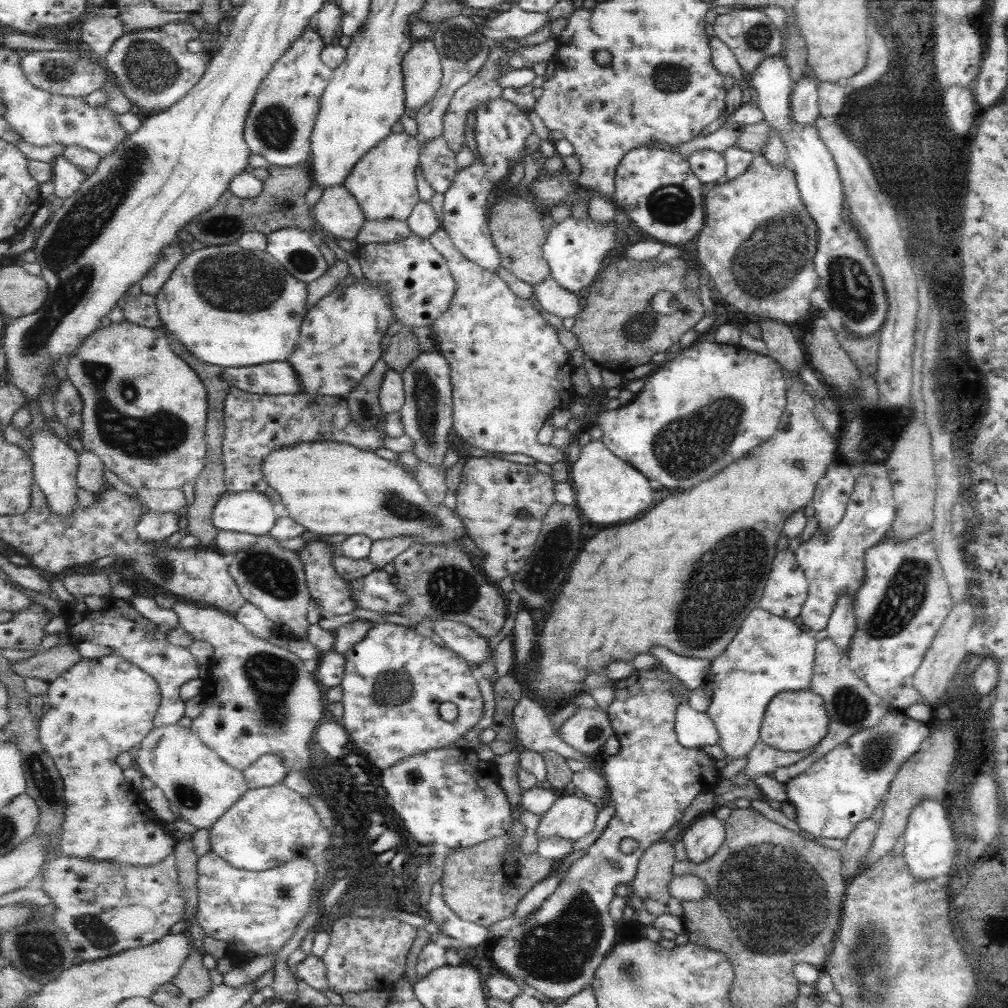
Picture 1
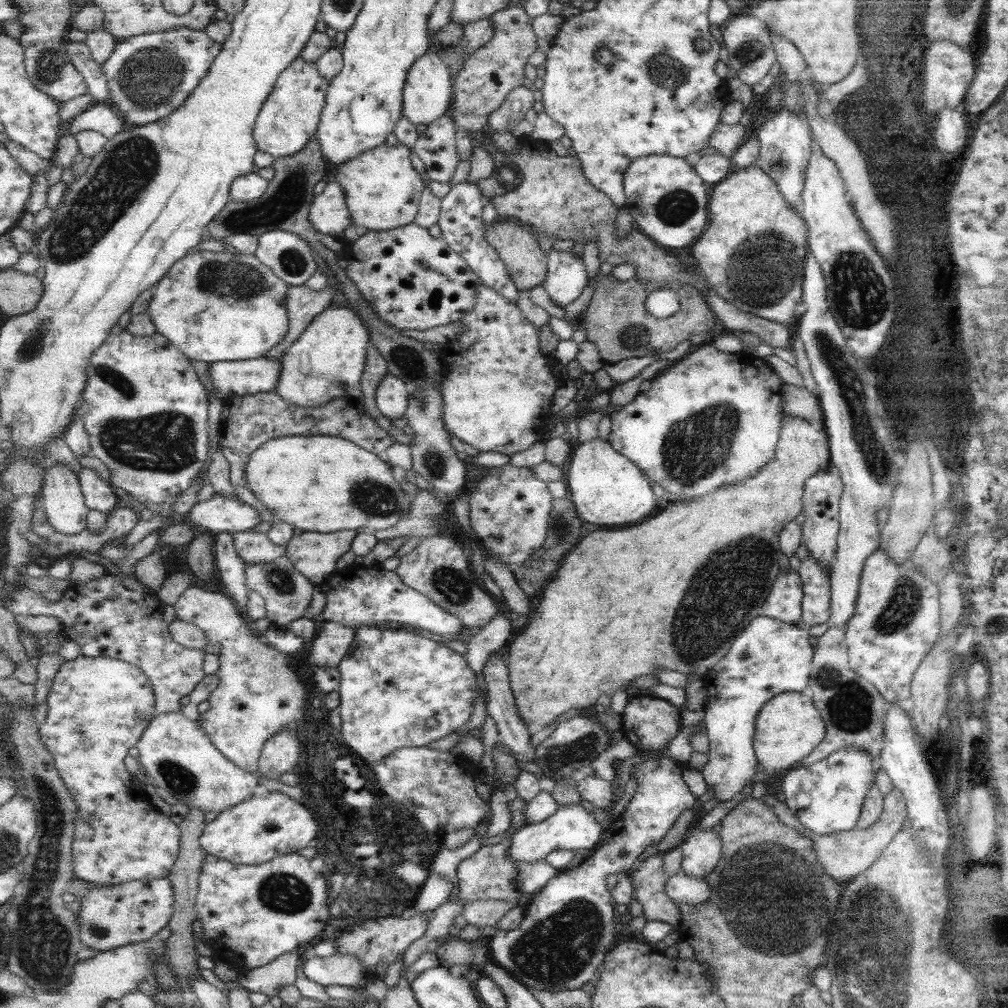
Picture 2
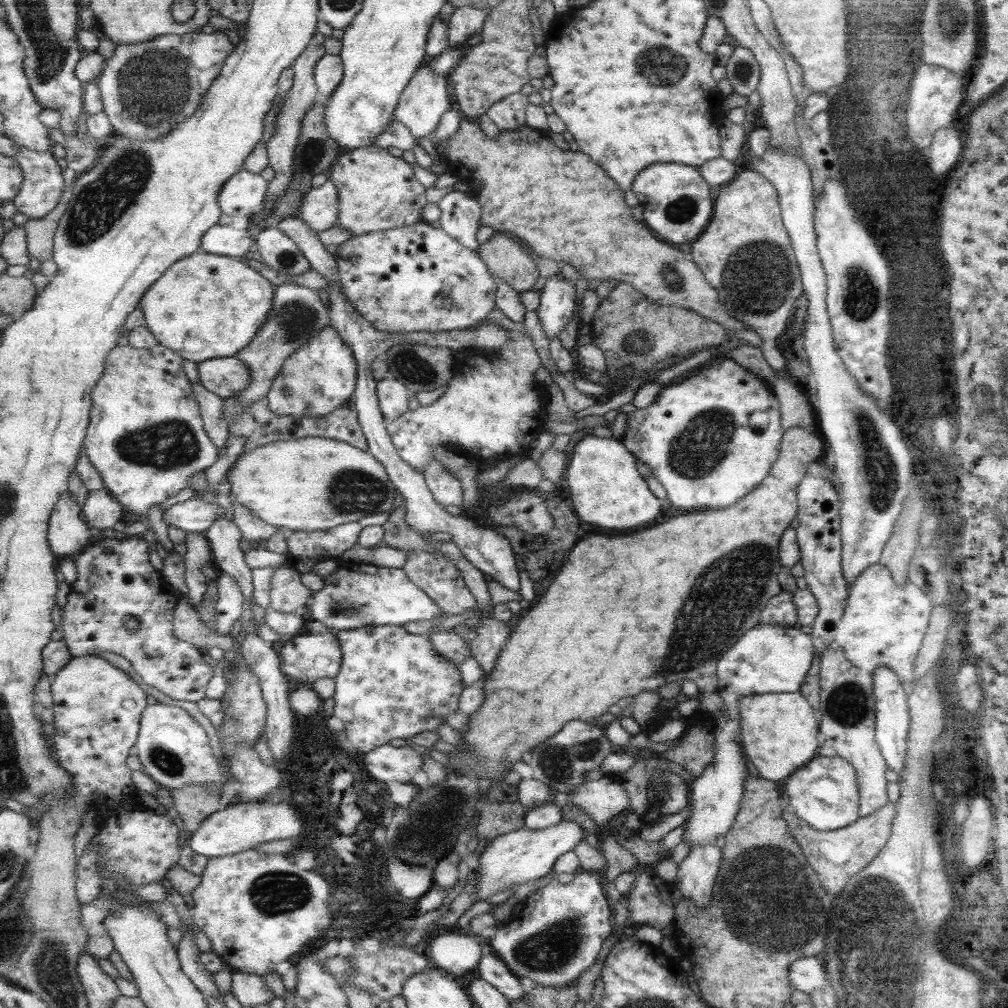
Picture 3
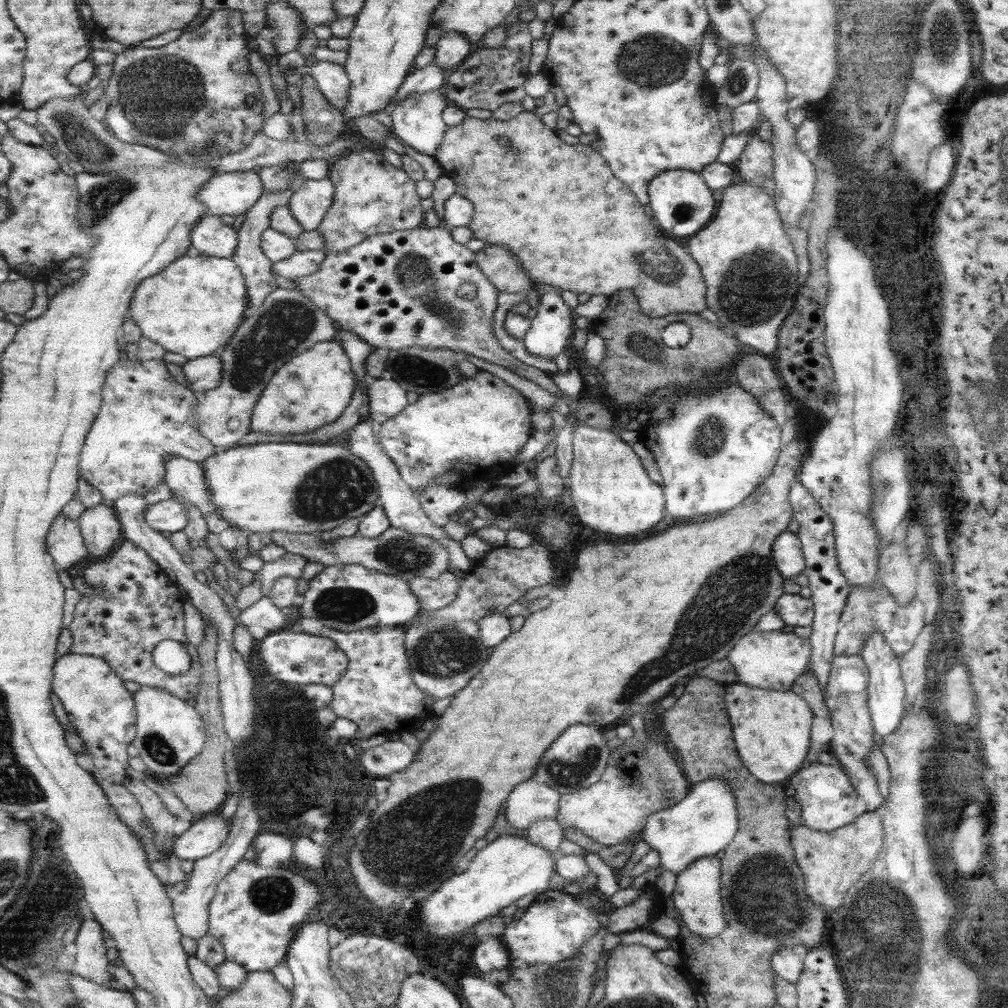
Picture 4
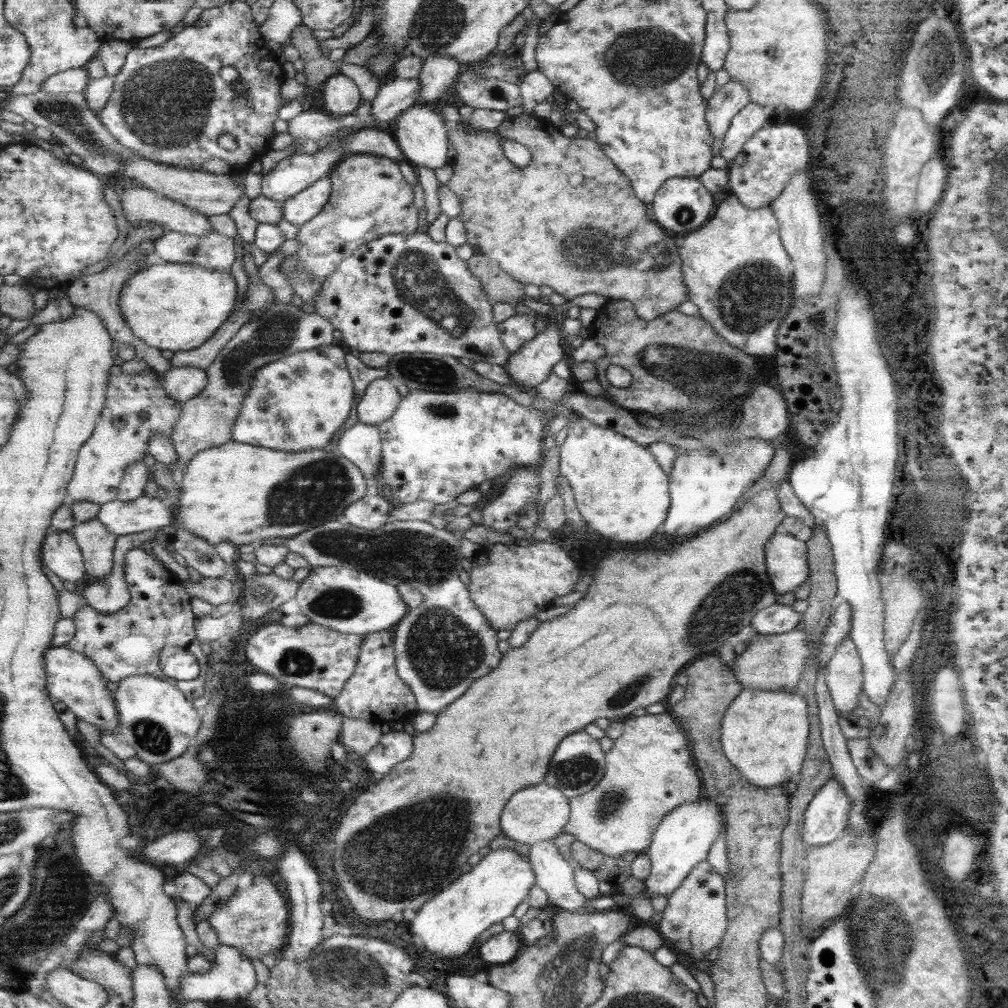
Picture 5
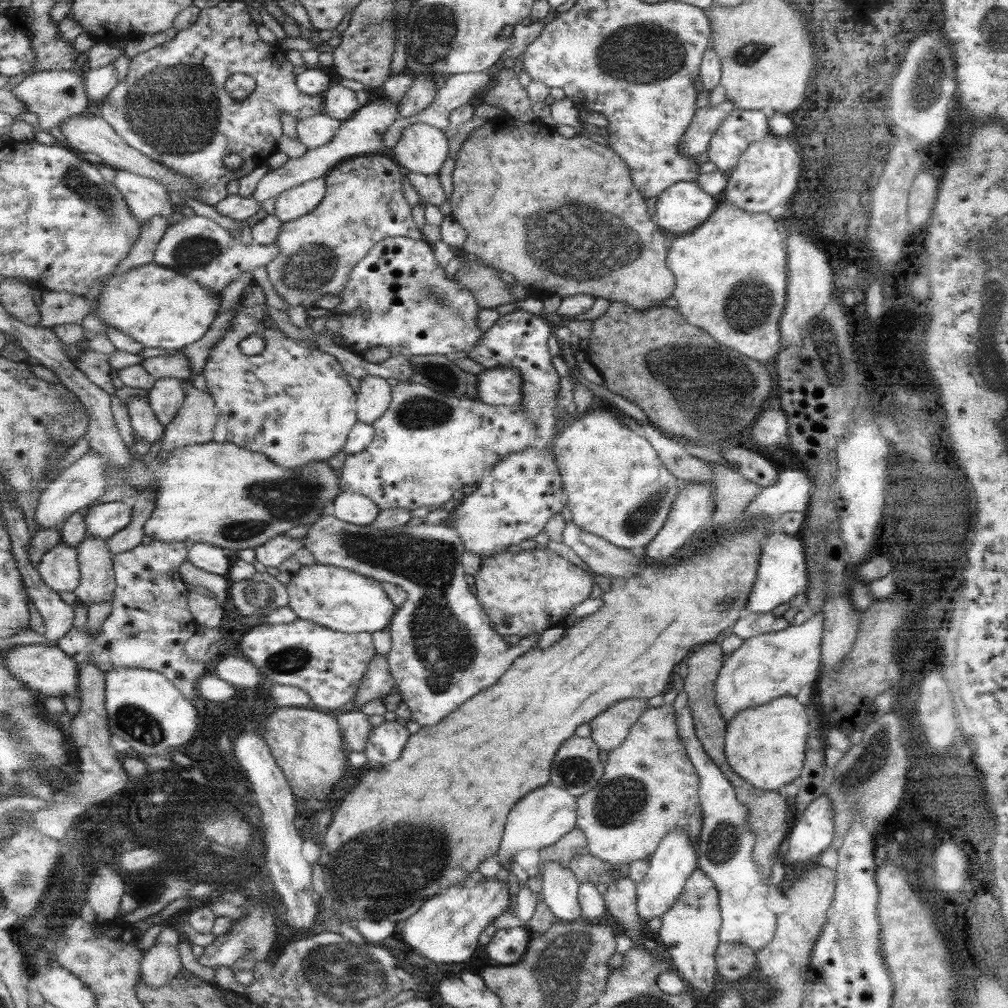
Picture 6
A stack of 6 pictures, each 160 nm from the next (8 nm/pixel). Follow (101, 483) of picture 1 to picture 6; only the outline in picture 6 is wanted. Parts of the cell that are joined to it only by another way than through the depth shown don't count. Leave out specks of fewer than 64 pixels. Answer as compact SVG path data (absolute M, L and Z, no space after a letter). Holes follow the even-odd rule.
M88 534L77 547L81 582L74 590L82 605L110 602L117 588L114 554L109 550L108 539Z

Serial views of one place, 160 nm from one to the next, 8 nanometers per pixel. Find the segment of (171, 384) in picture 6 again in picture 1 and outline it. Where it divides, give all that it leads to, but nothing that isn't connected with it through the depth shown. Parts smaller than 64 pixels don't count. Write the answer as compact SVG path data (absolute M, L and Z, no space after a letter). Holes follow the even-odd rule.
M287 361L264 365L225 367L223 376L233 387L255 394L297 394L302 384L293 365Z

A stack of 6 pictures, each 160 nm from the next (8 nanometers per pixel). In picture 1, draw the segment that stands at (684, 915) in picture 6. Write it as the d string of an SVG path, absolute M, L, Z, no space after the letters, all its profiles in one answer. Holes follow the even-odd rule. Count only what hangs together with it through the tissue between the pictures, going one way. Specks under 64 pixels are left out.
M711 811L695 817L682 837L689 860L703 862L717 852L724 842L723 823Z

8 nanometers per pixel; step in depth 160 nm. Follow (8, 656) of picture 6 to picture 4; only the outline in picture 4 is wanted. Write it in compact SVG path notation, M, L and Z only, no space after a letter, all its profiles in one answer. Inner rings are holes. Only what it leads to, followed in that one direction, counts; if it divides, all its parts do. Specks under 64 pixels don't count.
M65 654L60 656L54 668L53 691L65 705L65 712L69 716L69 722L87 748L83 753L91 758L94 765L91 772L101 786L101 779L107 784L123 784L129 768L129 754L127 746L132 744L137 736L137 703L134 694L125 688L125 681L113 671L113 667L103 658L89 656L87 654Z

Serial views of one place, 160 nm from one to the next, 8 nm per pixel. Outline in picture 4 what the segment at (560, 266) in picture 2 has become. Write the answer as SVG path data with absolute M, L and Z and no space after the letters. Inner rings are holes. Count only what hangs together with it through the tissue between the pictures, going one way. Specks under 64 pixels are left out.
M559 290L541 293L538 312L524 341L531 354L553 360L565 352L569 338L575 334L576 310L569 308L561 298Z

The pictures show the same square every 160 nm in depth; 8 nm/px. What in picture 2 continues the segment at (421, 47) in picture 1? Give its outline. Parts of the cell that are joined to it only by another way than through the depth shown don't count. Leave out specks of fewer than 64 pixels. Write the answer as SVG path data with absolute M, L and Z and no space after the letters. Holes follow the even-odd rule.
M436 48L429 50L417 60L416 64L408 70L408 84L405 85L404 92L404 116L414 125L424 124L428 126L435 122L439 117L449 112L452 106L452 97L454 96L453 74L448 63L444 58L436 54Z

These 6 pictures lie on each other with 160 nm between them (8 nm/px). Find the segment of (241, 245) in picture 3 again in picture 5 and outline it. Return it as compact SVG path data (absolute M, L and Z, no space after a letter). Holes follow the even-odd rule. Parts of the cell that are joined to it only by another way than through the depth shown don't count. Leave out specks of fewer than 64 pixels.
M129 185L129 188L121 194L120 203L122 212L125 213L124 218L131 222L131 225L139 225L139 222L152 222L163 226L168 231L175 231L189 236L201 236L201 238L215 232L207 215L200 214L189 206L160 196L148 187L143 188L143 185Z

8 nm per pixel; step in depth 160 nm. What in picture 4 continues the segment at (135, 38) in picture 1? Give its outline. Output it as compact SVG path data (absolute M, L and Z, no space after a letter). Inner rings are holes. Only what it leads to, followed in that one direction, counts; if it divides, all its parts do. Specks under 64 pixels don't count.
M237 9L212 11L205 22L201 24L200 29L182 33L177 39L162 47L127 47L125 51L117 55L116 62L113 66L114 71L112 72L112 77L105 87L103 97L108 100L108 111L104 122L119 140L131 144L144 144L145 146L162 150L172 156L186 154L186 152L190 152L190 150L195 150L196 148L206 148L214 140L216 140L216 146L218 146L220 154L241 152L253 142L255 135L262 130L264 122L266 121L266 116L264 115L266 105L264 92L258 76L252 73L251 64L249 64L249 51L251 47L253 45L244 27L244 14ZM247 96L254 96L256 99L252 107L249 107L245 103Z

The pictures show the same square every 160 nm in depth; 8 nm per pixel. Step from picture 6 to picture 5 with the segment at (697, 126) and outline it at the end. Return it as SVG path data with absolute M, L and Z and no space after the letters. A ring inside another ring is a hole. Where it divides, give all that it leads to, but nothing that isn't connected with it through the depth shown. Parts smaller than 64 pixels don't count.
M729 80L721 87L715 86L704 114L712 136L722 138L731 118L749 101L747 89L736 80Z

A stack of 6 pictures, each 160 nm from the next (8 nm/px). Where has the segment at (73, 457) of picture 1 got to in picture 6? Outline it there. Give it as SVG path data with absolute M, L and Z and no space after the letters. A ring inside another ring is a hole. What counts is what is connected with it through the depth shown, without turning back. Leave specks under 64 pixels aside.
M60 540L47 551L37 565L43 580L57 592L74 592L80 585L81 571L79 550Z

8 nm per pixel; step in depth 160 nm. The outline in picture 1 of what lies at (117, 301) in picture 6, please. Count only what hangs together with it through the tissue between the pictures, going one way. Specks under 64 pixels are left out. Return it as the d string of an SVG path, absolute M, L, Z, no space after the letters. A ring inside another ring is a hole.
M225 244L215 246L203 246L201 249L189 251L187 256L177 265L169 280L165 282L161 292L157 296L157 309L162 326L171 330L172 333L180 340L184 347L192 352L197 358L205 363L213 363L217 366L240 367L264 365L268 362L287 361L291 354L294 353L295 345L301 336L304 318L309 312L308 295L309 283L303 282L295 278L290 272L266 250L247 250L239 246L239 244Z

